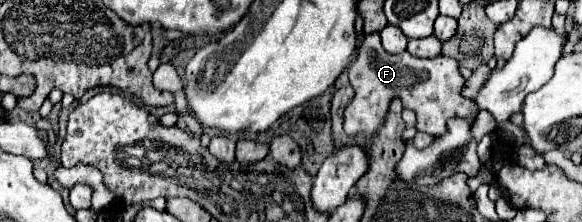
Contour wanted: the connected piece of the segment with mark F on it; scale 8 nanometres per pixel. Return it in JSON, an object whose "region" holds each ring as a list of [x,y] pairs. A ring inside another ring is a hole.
{"region":[[[377,32],[367,34],[361,46],[357,48],[355,60],[351,62],[349,82],[355,90],[353,102],[345,108],[345,132],[355,136],[363,132],[371,138],[381,126],[387,114],[389,102],[397,96],[405,108],[417,114],[417,132],[427,132],[431,136],[441,136],[447,132],[447,120],[453,116],[475,120],[477,108],[473,100],[459,96],[465,80],[459,74],[459,64],[453,58],[437,56],[437,58],[415,58],[407,52],[389,54],[381,46],[381,38]]]}

